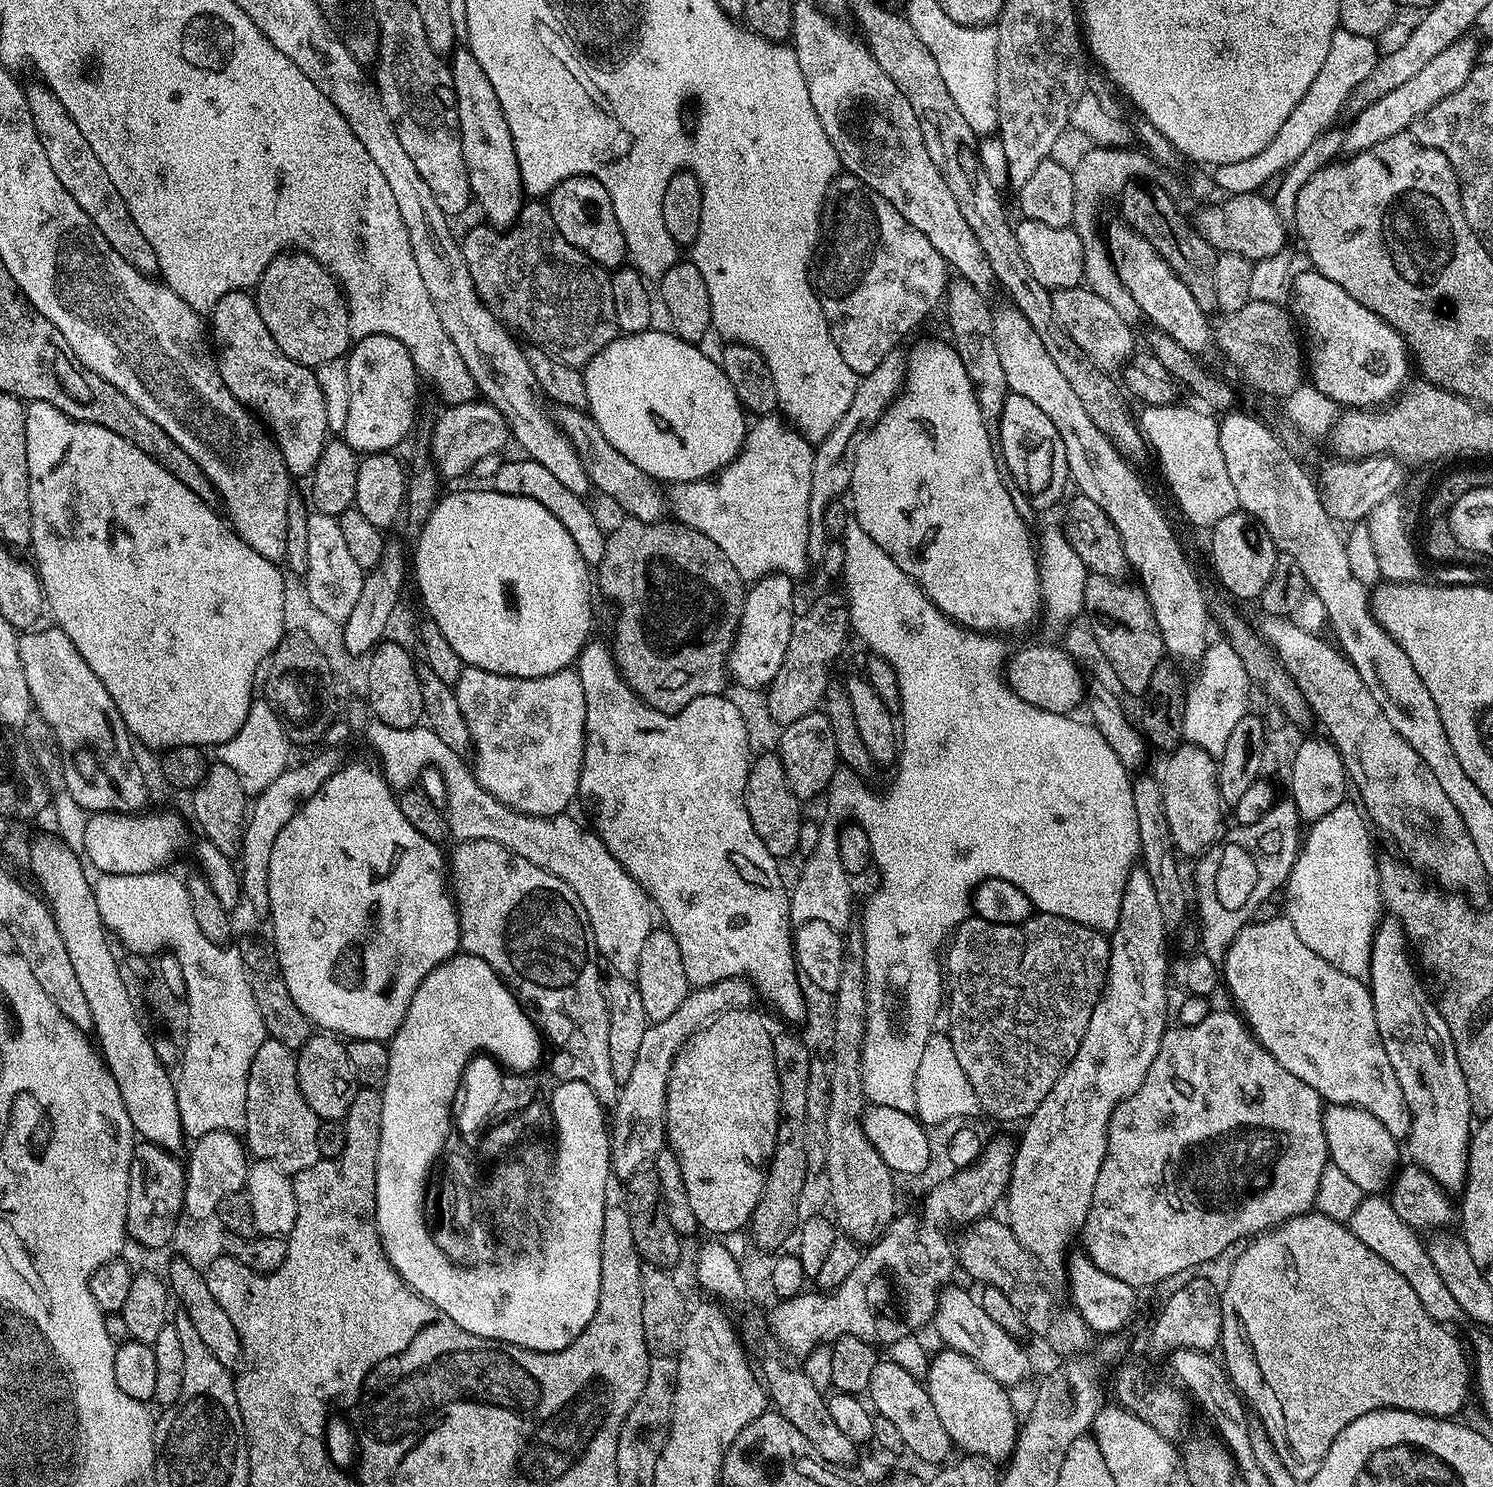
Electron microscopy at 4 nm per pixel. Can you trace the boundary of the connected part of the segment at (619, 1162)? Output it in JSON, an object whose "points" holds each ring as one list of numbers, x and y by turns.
{"points":[[731,976,701,988,692,988,682,1006,678,1006,678,1010,674,1010,670,1018,662,1018,662,1022,657,1024,649,1023,638,1049,638,1062,634,1062,630,1078,619,1089,614,1101,616,1110,610,1114,612,1176,615,1179,627,1182,666,1146,666,1090,674,1058,680,1053,684,1043,698,1034,698,1030,706,1030,710,1022,722,1018,722,1014,730,1010,752,1008,755,1000,758,1000,755,987,747,979]]}

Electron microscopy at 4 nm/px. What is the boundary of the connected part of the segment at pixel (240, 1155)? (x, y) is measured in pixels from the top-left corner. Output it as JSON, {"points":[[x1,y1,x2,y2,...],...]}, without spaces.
{"points":[[211,1132,193,1144,196,1145,192,1148,192,1157,186,1160,184,1212,194,1219,210,1219,215,1217,216,1207,223,1196,245,1187,250,1160,241,1137,235,1132]]}

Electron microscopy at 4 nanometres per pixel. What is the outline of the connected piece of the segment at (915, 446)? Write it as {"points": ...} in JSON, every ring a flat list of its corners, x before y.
{"points":[[936,340,922,348,916,349,906,360,906,383,899,396,888,405,884,417,878,421,872,431,865,435,856,448,856,461,850,489,850,508,854,518,866,534,931,598,932,604,942,610,944,616,949,616,961,628,970,628,974,632,985,634,1005,634,1004,632,1020,632,1028,628,1042,612,1042,597,1040,595,1040,566,1038,552,1034,547,1034,536,1028,533,1029,521,1023,520,1014,510,1014,502,1010,499,1010,490,1000,477,1002,464,994,454,992,445,993,433,986,427,982,411,979,409,978,398,975,397,975,386,971,384,970,375,966,372,962,358,956,353,951,343,942,344]]}

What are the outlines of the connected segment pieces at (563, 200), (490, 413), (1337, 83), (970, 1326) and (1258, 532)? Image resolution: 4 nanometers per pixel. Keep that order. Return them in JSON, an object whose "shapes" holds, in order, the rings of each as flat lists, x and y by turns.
{"shapes":[[[571,176,554,186,554,190,548,193,546,203,550,210,550,218,554,218,554,226,582,254,586,254,595,264,600,264,603,268,615,270,625,263,628,247,624,241,624,231,620,228,618,218,614,214,612,199,606,186,598,182,593,176]],[[487,402,471,404,450,404,436,420,432,430,430,455,436,468,445,481,456,480,475,469,482,458,503,453,503,448,510,444,510,425,497,408]],[[1337,30,1332,35,1330,51,1322,62,1322,70,1318,70,1314,82,1310,82,1310,90,1302,94,1302,102,1298,102,1294,110,1290,110,1290,118,1282,122,1280,136,1284,138,1288,136,1289,153,1304,152,1306,146,1310,146,1310,142,1314,142,1316,136,1329,131,1331,124,1328,123,1336,112,1336,104,1347,105,1348,95,1355,90,1358,82,1362,82,1370,74,1370,70,1374,70,1378,59,1376,43,1373,37,1350,34,1343,30]],[[949,1286,940,1294,936,1307,934,1329,940,1335,941,1345,966,1354,990,1378,1005,1386,1020,1384,1028,1372,1028,1352,1019,1344,1017,1337,990,1320,983,1310,981,1301,971,1296,964,1288]],[[1237,510,1226,514,1222,522,1211,528,1210,536,1212,568,1221,586,1240,600,1255,601,1262,594,1266,582,1270,582,1278,555,1270,534,1266,534,1266,526,1262,526,1262,522,1258,522,1249,512]]]}

